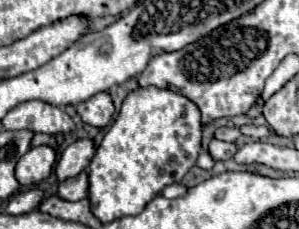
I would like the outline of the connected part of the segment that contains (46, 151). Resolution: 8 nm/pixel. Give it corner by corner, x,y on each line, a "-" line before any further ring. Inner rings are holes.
32,147
24,157
20,157
16,165
16,179
20,185
36,185
50,177
56,165
56,153
52,147

